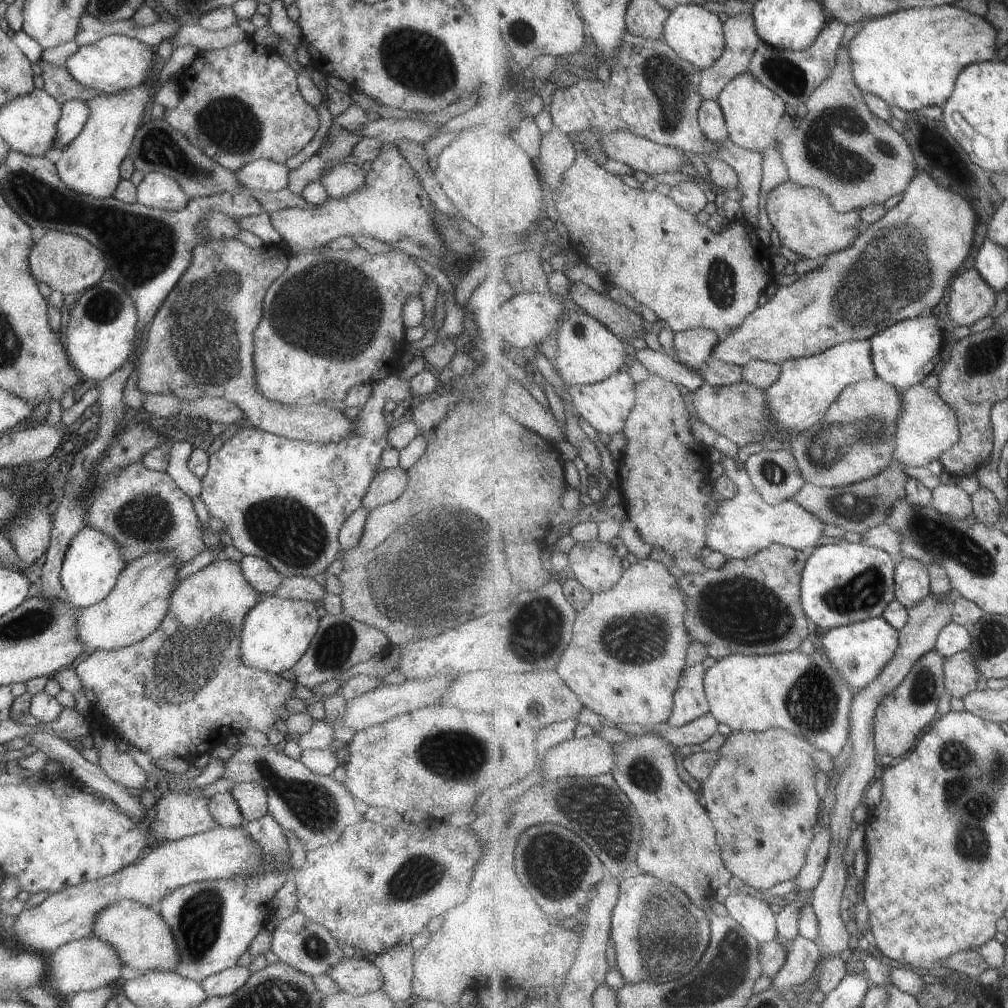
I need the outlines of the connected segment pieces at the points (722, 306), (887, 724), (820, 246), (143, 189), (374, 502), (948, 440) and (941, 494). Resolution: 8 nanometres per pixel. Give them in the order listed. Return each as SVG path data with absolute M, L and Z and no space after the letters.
M580 147L578 155L575 157L573 166L563 175L560 182L560 187L557 190L558 197L555 200L553 213L560 222L562 222L568 229L569 243L571 247L575 248L583 260L590 264L592 268L603 278L604 281L611 282L615 287L621 287L628 291L630 296L634 297L637 303L645 304L650 308L659 318L665 322L674 333L691 328L706 328L715 331L721 341L729 338L737 329L744 325L745 319L760 307L763 294L774 282L775 273L771 265L771 257L773 253L769 246L763 244L757 236L756 227L749 221L731 221L726 228L720 233L715 233L708 228L705 223L697 220L696 214L691 211L686 211L678 202L673 200L671 195L663 195L661 192L644 191L641 189L634 189L623 180L620 175L612 174L597 164L593 155L585 147Z
M939 651L923 655L919 662L908 672L905 680L893 692L890 692L876 710L874 739L879 754L904 758L915 748L921 732L939 717L939 696L947 691L944 664L947 659Z
M791 180L770 192L766 209L772 226L779 234L781 246L790 248L805 259L828 258L848 249L863 228L860 210L841 213L822 190L802 187Z
M159 171L148 172L136 186L136 202L149 208L178 211L189 199L173 178Z
M389 467L376 474L365 491L360 506L368 511L396 499L406 487L406 471L401 467Z
M912 386L904 394L904 416L900 418L896 432L895 461L907 466L929 466L933 460L955 449L960 444L961 431L956 410L937 390L922 386Z
M951 479L943 480L932 493L932 506L941 514L952 519L973 519L971 495Z

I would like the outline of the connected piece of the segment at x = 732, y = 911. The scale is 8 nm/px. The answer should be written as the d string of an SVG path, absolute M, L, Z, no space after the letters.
M732 891L724 900L724 905L728 914L745 927L747 934L755 937L759 943L768 943L777 938L777 915L771 910L770 900Z

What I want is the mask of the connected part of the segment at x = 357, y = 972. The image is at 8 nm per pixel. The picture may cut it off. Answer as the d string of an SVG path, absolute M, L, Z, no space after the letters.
M345 957L330 966L329 978L337 984L343 993L358 997L373 991L379 991L383 984L381 971L371 960Z

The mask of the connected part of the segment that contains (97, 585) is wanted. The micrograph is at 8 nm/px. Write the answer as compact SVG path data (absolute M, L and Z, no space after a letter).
M85 524L71 537L62 558L60 583L63 598L79 610L99 602L111 592L116 576L125 565L116 542L109 535Z

